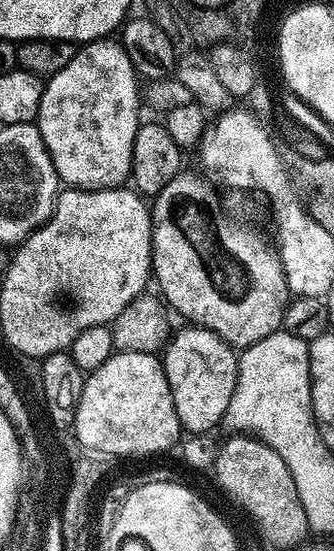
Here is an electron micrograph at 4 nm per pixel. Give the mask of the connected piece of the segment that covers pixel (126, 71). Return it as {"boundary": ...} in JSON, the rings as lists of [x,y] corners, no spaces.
{"boundary":[[[104,38],[102,40],[90,40],[89,43],[82,45],[76,51],[73,62],[69,62],[69,66],[65,66],[65,70],[57,70],[57,74],[53,74],[43,86],[43,97],[39,103],[39,114],[37,117],[37,127],[41,138],[47,147],[47,153],[51,156],[51,161],[55,167],[55,173],[64,185],[81,188],[88,192],[99,192],[102,188],[120,187],[131,175],[131,163],[133,162],[133,138],[137,138],[137,130],[141,123],[139,117],[139,100],[141,104],[141,88],[135,82],[137,81],[137,73],[133,62],[129,58],[126,48],[115,38]]]}

